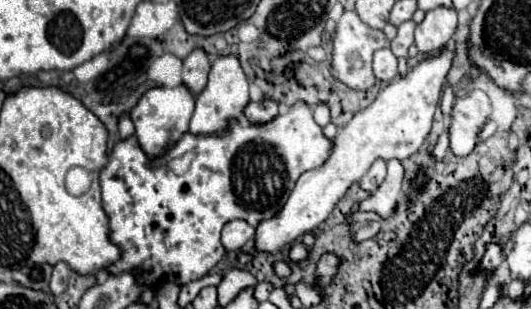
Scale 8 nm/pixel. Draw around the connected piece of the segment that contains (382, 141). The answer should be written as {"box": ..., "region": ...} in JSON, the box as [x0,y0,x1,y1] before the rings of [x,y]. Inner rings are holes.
{"box":[256,46,456,252],"region":[[[444,46],[438,54],[432,54],[422,62],[418,62],[406,76],[400,76],[398,80],[392,80],[386,88],[382,88],[376,100],[368,108],[358,112],[336,134],[334,150],[330,158],[320,168],[308,170],[300,176],[282,212],[258,224],[256,250],[276,252],[288,242],[294,242],[306,232],[312,232],[314,228],[318,228],[334,210],[336,202],[346,194],[350,184],[358,182],[368,172],[368,168],[376,158],[404,160],[410,154],[418,152],[418,148],[424,144],[432,128],[440,92],[446,82],[454,56],[456,56],[456,50],[450,46]]]}

